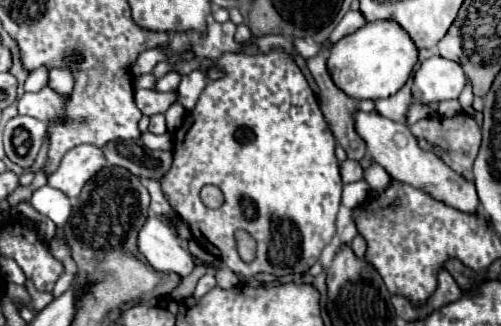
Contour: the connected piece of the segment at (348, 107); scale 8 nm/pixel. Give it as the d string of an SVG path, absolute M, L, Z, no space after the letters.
M318 53L308 59L308 69L320 89L320 109L348 159L360 161L366 155L366 145L362 145L362 137L358 137L358 131L354 129L354 109L358 109L356 101L334 85L326 69L326 59L326 53Z

